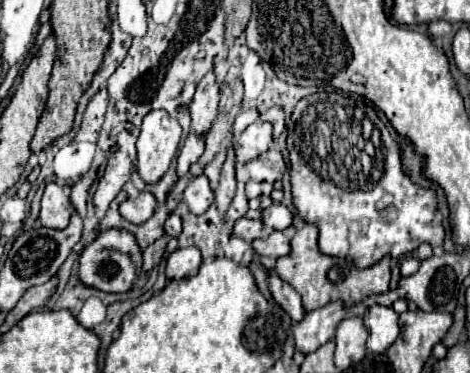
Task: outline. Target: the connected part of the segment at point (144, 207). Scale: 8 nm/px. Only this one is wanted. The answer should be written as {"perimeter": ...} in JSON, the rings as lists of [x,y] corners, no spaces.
{"perimeter":[[[141,192],[137,200],[125,200],[119,206],[119,212],[125,220],[129,220],[133,224],[145,224],[153,216],[155,208],[157,208],[155,196],[149,192]]]}

